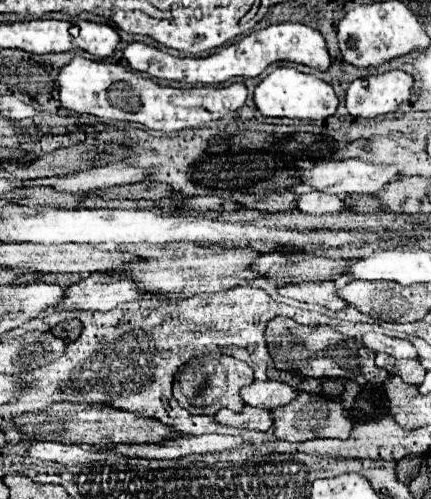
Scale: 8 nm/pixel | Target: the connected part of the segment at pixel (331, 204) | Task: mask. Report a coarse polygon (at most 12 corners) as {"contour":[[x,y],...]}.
{"contour":[[309,191],[295,199],[303,213],[339,213],[343,197]]}

